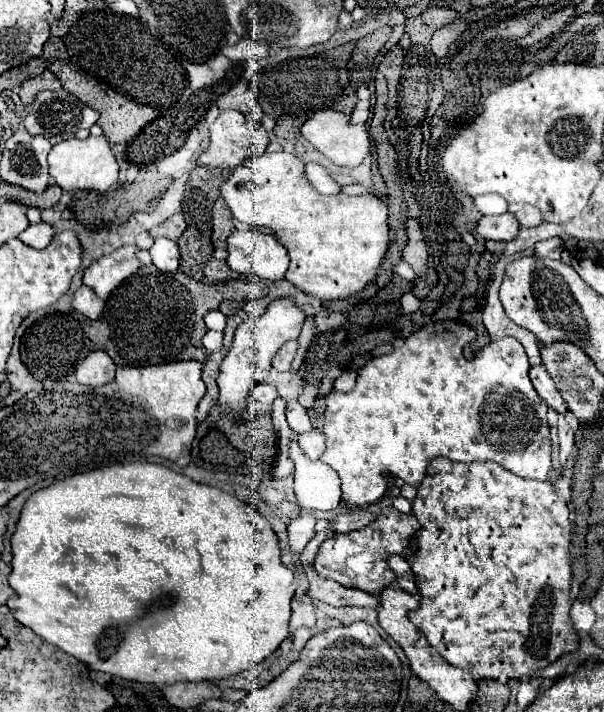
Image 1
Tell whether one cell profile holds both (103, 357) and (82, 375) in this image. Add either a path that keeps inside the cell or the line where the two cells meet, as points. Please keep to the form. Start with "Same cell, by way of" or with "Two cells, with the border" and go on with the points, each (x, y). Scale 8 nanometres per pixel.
Same cell, by way of (92, 366)

